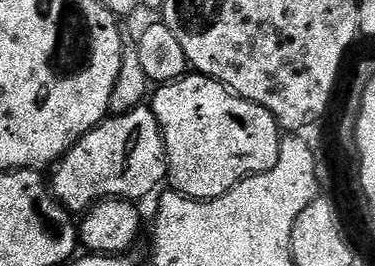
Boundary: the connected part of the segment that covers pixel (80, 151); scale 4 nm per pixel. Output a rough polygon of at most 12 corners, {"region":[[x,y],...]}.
{"region":[[148,107],[107,116],[62,156],[71,211],[141,202],[168,177]]}

